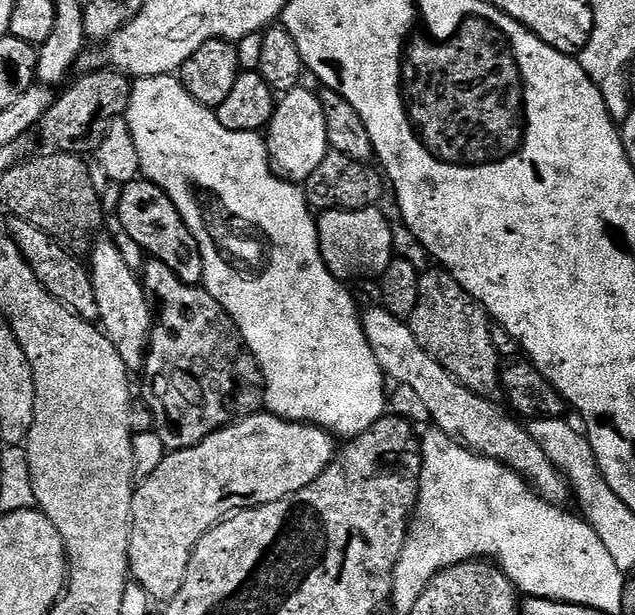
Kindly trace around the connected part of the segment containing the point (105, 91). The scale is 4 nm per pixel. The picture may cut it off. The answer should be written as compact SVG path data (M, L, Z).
M110 66L87 70L82 75L80 80L70 81L71 89L64 96L56 95L54 102L47 107L47 113L39 119L37 128L43 131L48 149L76 154L98 153L108 128L127 111L131 101L132 77Z

